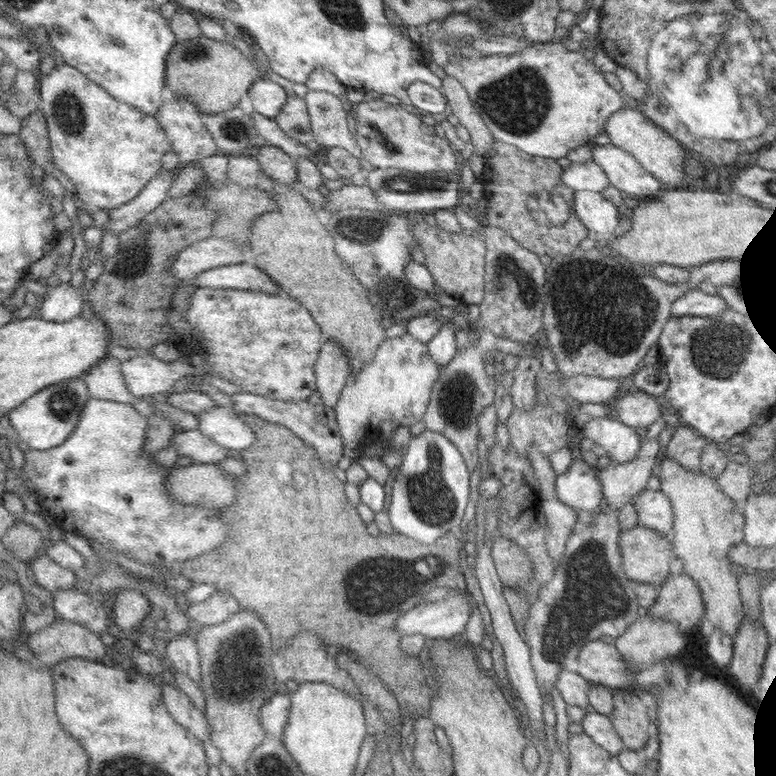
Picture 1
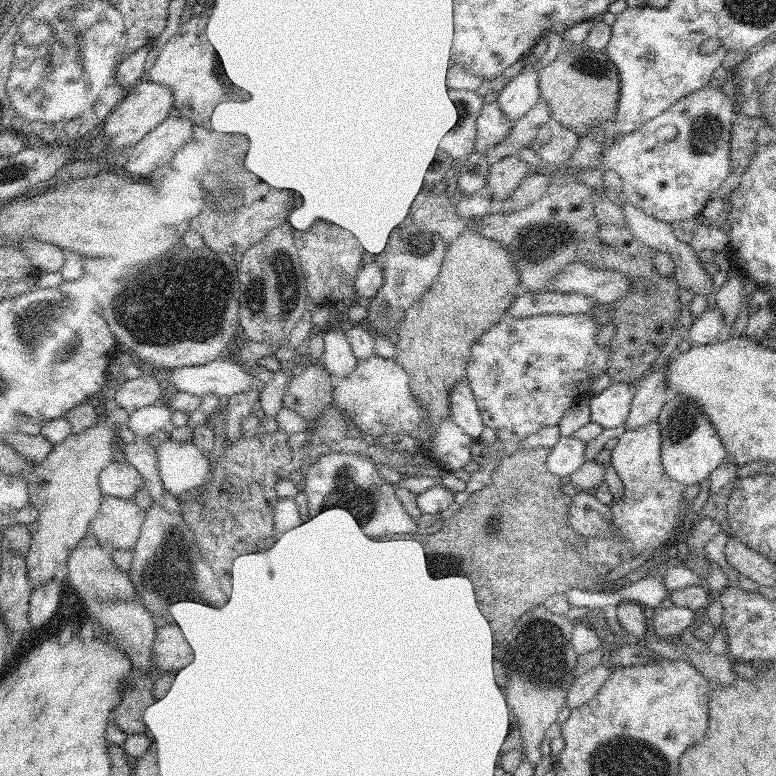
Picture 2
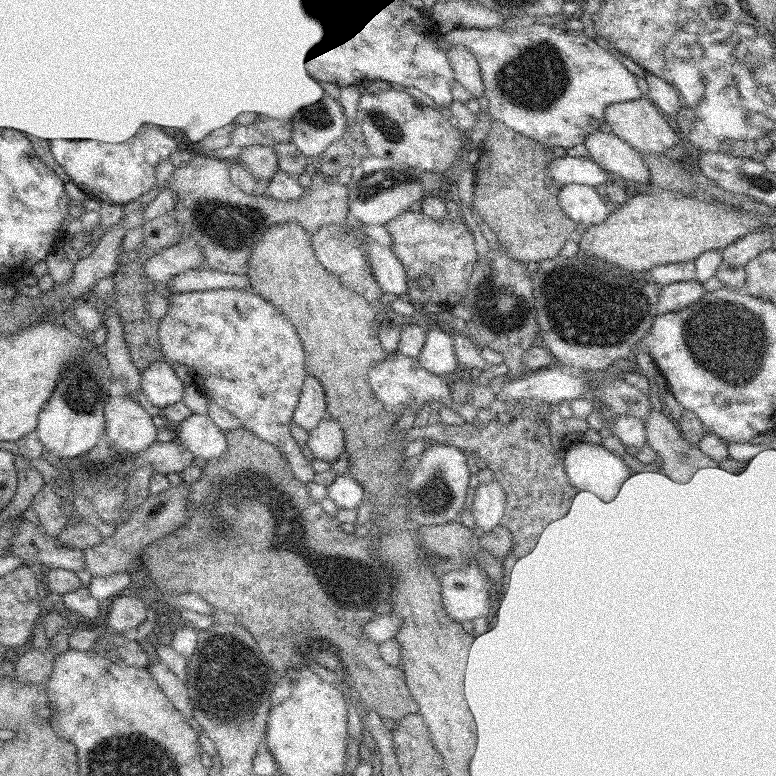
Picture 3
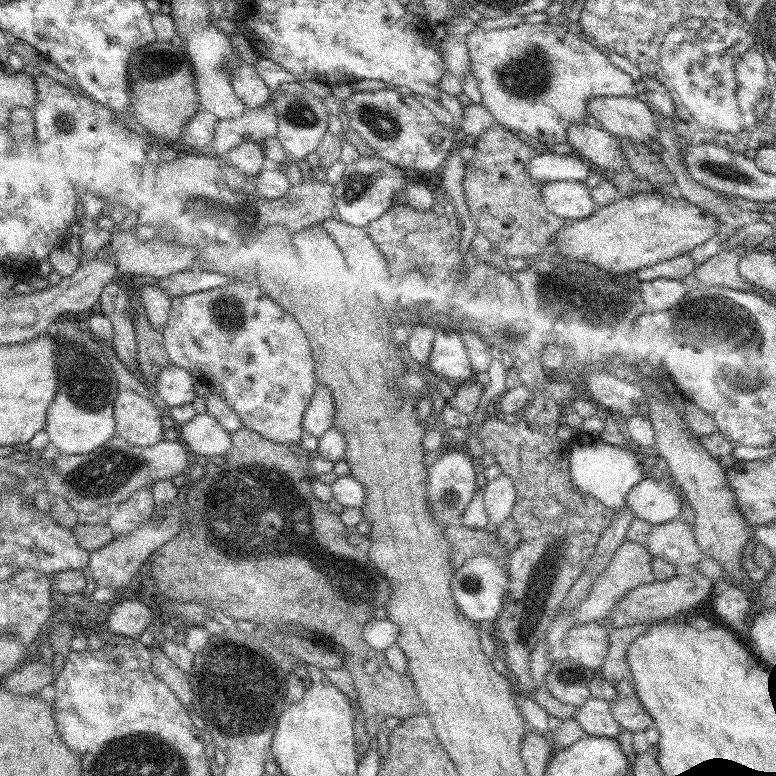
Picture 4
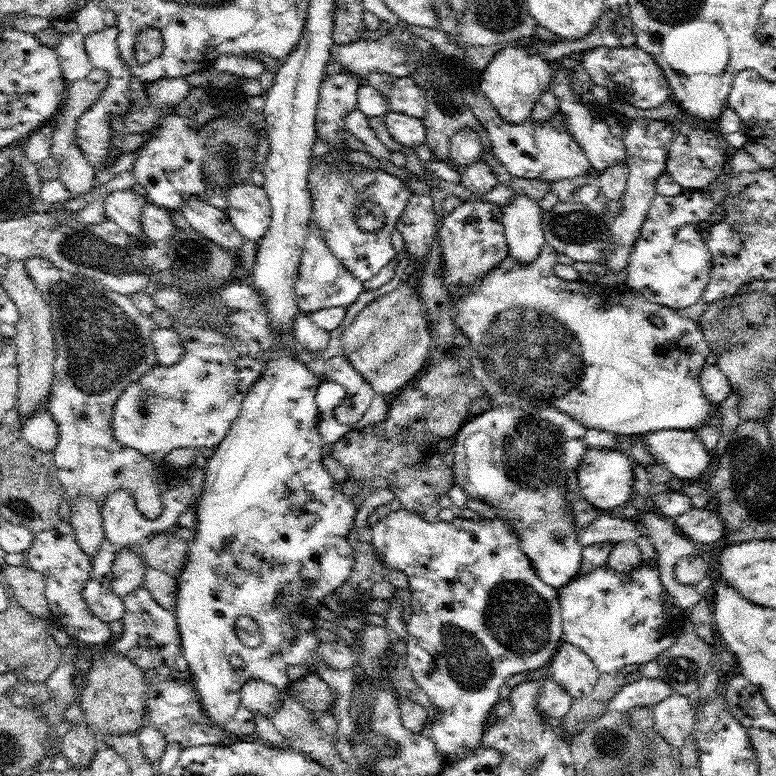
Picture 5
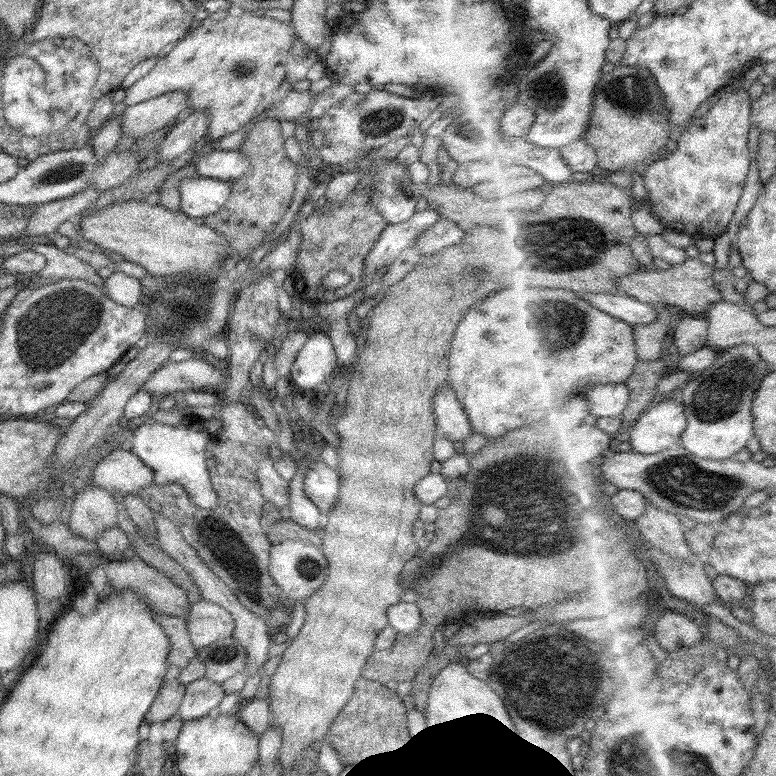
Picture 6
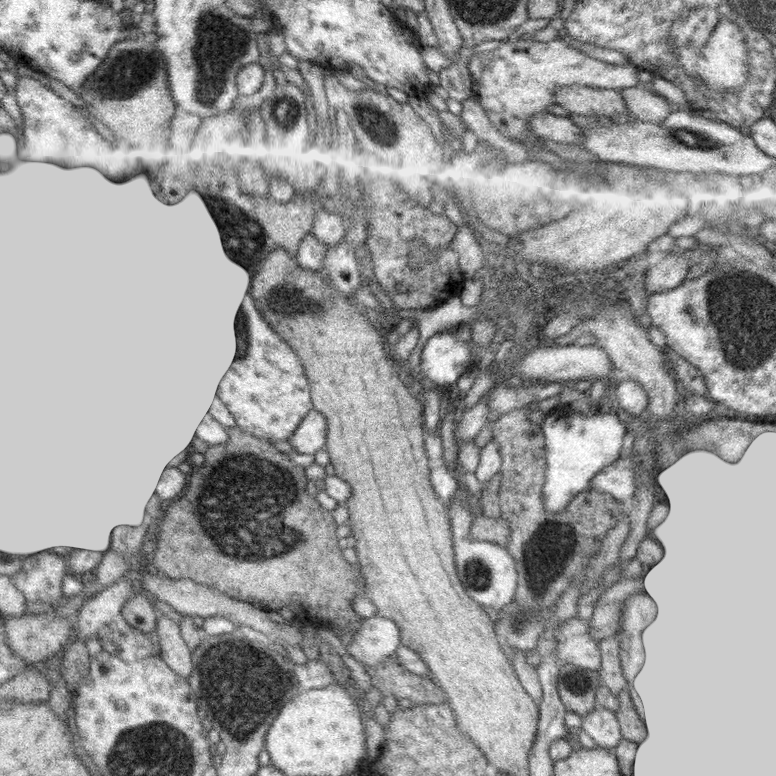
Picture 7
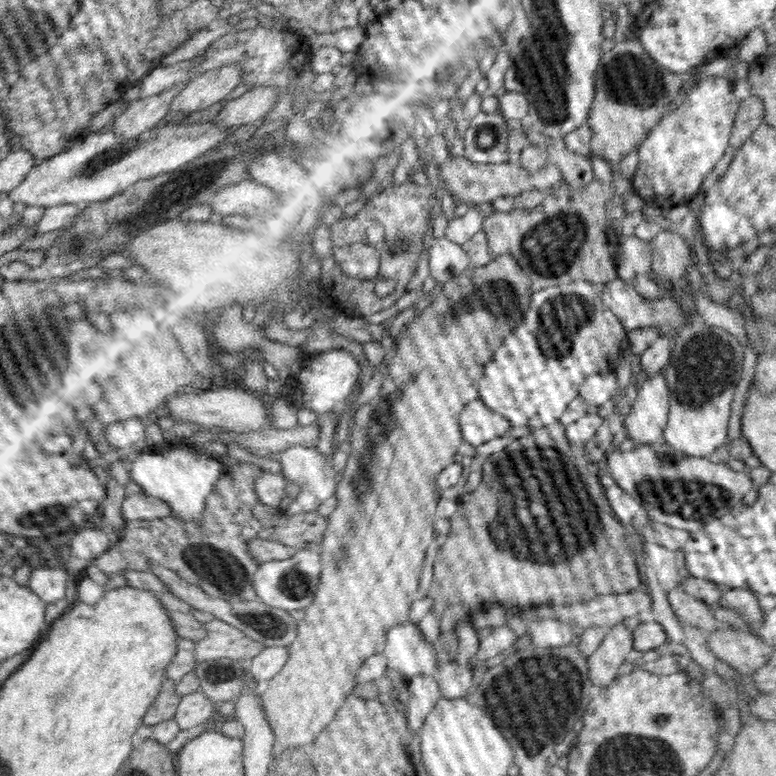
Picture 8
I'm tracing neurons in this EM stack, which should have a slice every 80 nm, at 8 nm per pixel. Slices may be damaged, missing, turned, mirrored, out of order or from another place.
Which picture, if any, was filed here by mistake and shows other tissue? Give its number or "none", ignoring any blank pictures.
5

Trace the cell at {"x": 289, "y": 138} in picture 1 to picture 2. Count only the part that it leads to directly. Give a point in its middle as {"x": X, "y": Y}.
{"x": 520, "y": 132}

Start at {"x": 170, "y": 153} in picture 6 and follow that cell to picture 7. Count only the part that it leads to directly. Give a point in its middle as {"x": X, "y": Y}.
{"x": 546, "y": 126}

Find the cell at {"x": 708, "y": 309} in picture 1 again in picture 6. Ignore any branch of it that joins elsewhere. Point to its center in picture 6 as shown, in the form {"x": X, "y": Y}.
{"x": 123, "y": 289}

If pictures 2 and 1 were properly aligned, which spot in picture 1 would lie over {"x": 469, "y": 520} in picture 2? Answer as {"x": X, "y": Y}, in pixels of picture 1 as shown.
{"x": 338, "y": 514}

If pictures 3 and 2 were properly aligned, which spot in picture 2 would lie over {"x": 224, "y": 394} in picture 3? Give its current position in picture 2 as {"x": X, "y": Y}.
{"x": 550, "y": 413}

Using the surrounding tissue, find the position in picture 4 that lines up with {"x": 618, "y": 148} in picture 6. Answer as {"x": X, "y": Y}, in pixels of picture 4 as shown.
{"x": 159, "y": 122}

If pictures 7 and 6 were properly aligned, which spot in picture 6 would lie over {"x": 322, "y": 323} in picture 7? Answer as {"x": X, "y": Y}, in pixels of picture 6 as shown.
{"x": 434, "y": 292}

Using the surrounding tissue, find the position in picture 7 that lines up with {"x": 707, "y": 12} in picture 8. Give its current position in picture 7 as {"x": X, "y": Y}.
{"x": 37, "y": 20}

